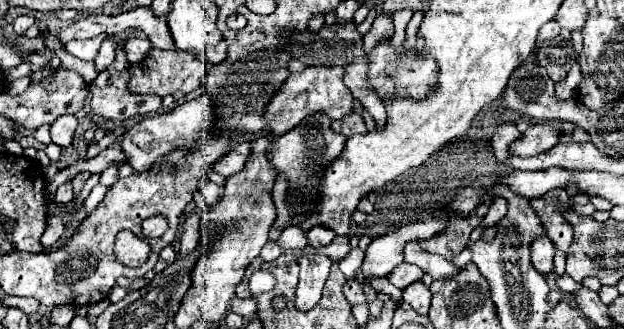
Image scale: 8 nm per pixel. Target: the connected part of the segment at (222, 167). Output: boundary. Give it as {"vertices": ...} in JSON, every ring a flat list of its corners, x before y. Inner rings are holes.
{"vertices":[[247,142,235,144,225,156,221,156,221,158,211,166,211,170,217,172,217,174,221,174,221,176,225,176,225,178,231,176,231,174,237,174,237,172,241,172,241,168,245,166,245,160,247,160,249,152,251,152,251,146,249,146]]}

